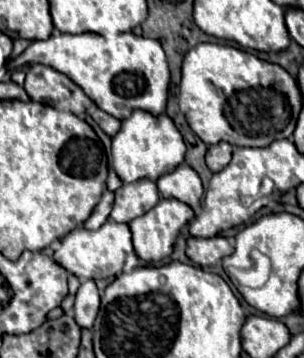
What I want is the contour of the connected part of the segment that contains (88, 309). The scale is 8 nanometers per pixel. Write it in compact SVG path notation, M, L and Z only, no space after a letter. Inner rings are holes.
M87 279L81 283L75 295L75 321L79 323L79 327L91 329L97 311L99 311L99 289L95 281Z

